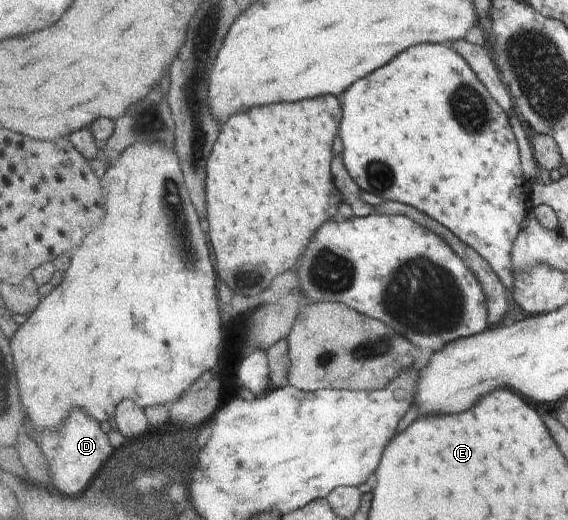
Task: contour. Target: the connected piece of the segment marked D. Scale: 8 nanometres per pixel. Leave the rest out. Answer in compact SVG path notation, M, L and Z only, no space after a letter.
M73 411L58 433L40 433L32 426L25 427L24 431L28 432L44 451L49 462L49 472L60 494L73 497L82 494L92 484L104 462L108 462L108 458L114 454L109 434L85 411Z

